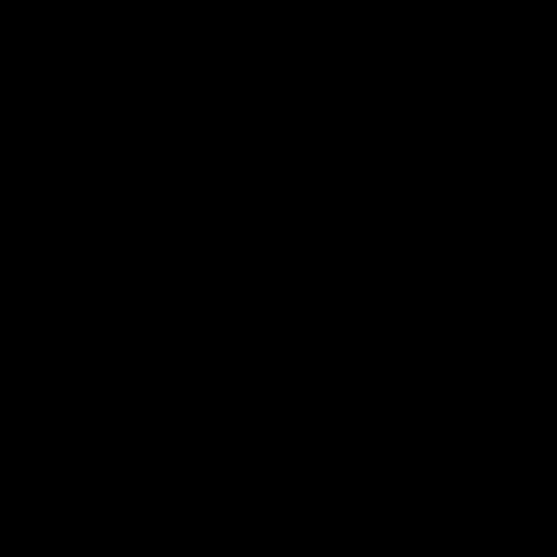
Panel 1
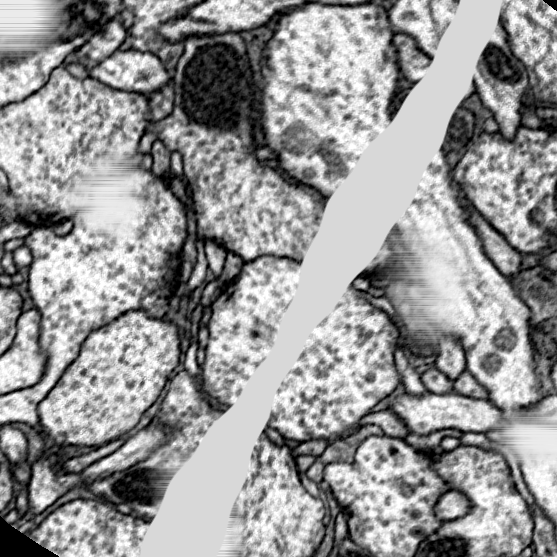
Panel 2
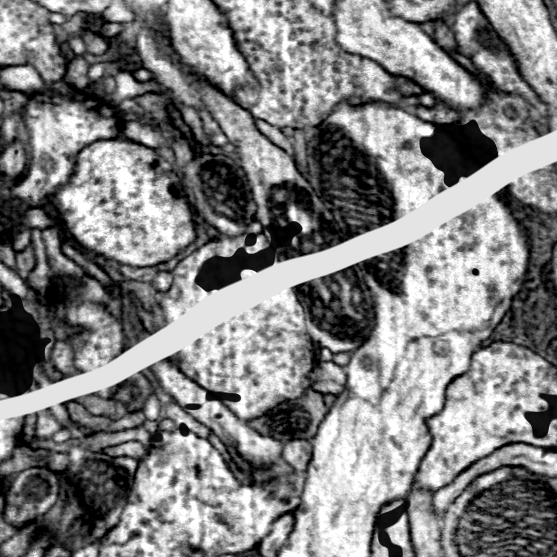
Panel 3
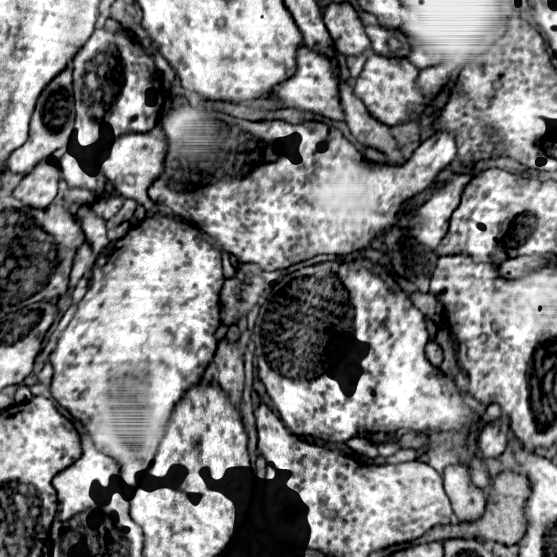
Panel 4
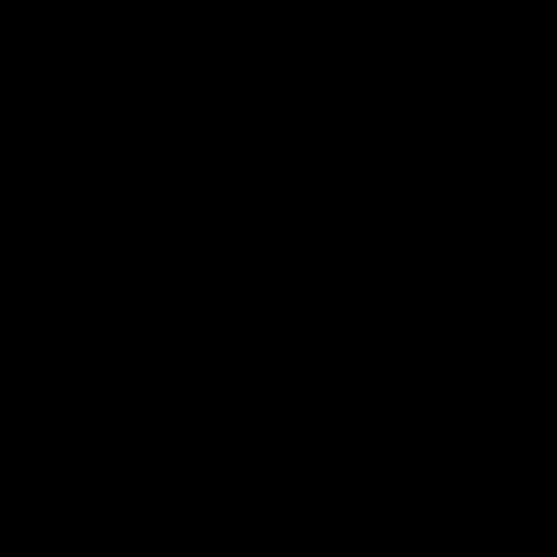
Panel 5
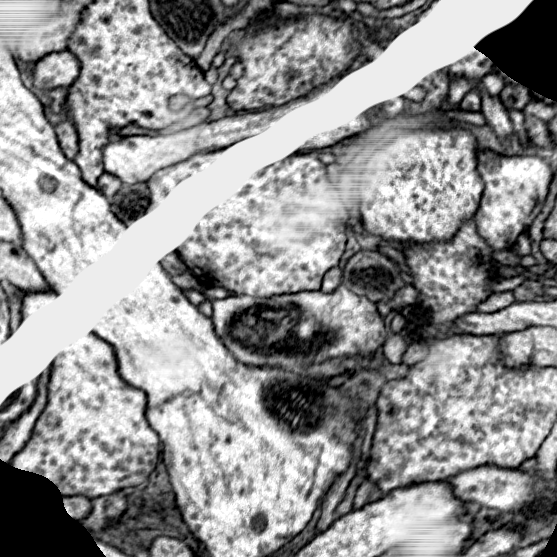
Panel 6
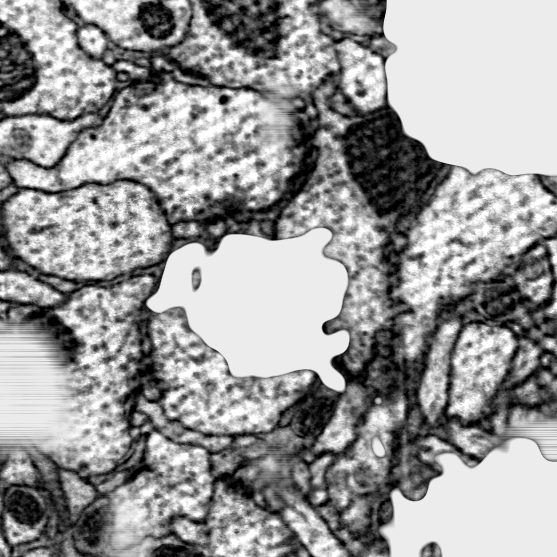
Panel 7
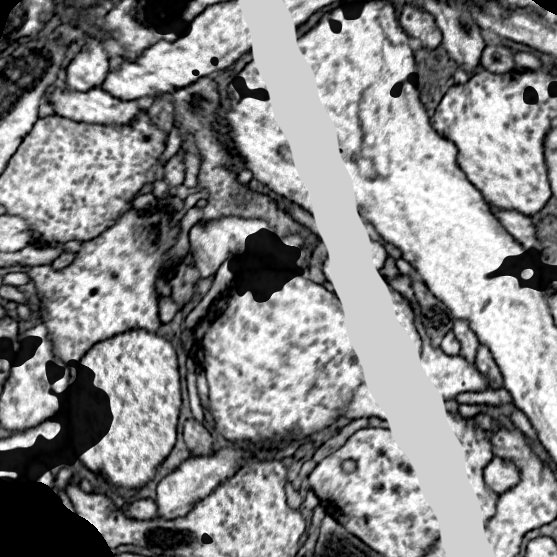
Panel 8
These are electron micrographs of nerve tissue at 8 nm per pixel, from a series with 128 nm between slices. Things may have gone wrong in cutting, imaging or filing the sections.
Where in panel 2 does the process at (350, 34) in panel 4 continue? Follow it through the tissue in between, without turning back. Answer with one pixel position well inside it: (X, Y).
(414, 63)

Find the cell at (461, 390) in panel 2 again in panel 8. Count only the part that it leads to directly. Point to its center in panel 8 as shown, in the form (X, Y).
(484, 361)

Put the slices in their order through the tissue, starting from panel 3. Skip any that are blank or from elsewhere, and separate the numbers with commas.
3, 6, 8, 2, 7, 4

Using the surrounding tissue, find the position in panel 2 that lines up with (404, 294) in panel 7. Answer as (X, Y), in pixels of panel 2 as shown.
(337, 174)

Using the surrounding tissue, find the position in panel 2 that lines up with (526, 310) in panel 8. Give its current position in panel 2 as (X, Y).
(518, 360)

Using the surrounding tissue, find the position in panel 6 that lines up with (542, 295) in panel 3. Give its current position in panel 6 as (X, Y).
(167, 530)

